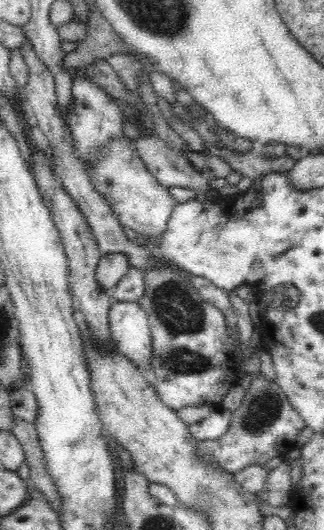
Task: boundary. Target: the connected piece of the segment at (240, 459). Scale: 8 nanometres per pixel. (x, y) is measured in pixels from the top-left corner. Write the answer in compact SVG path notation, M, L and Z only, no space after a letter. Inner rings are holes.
M261 372L247 386L239 409L231 413L230 426L218 440L202 440L197 445L197 454L204 463L214 463L222 469L236 473L248 465L263 465L274 457L283 457L298 446L297 434L306 427L300 413L292 407L288 397L272 380L266 380Z

